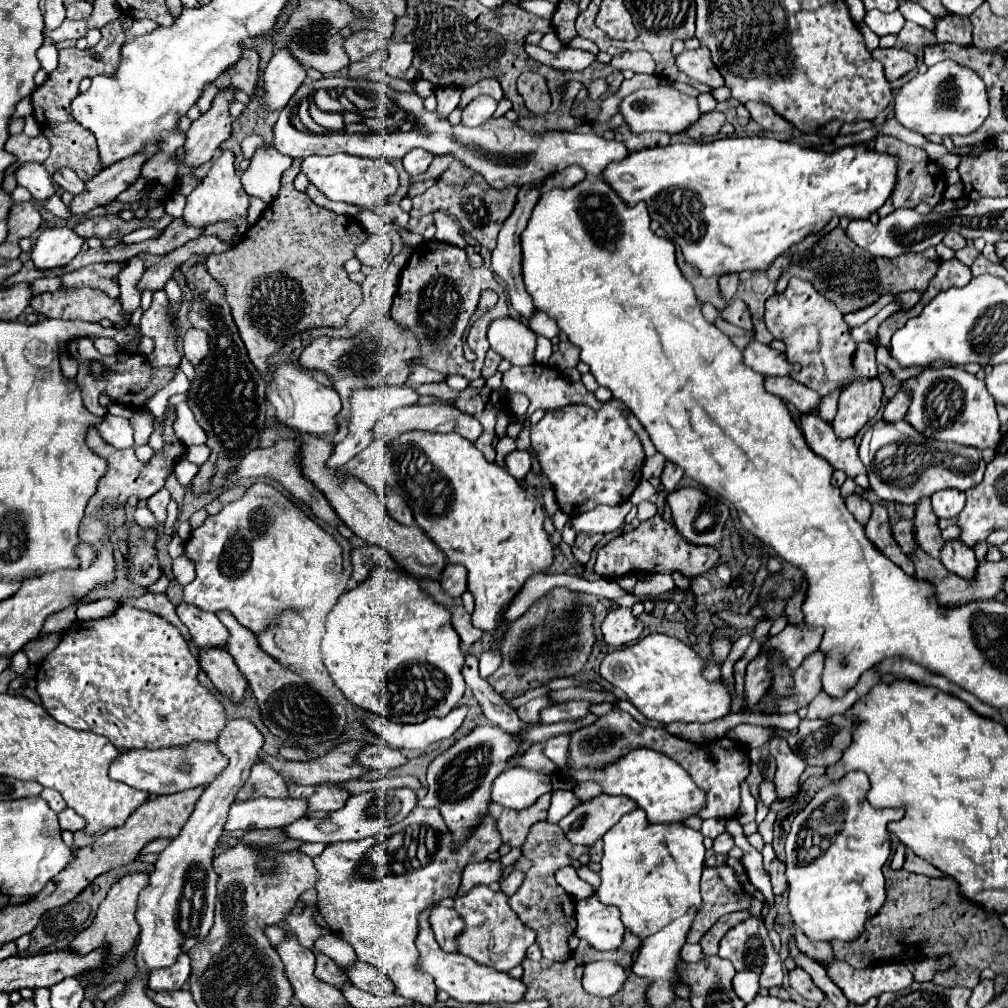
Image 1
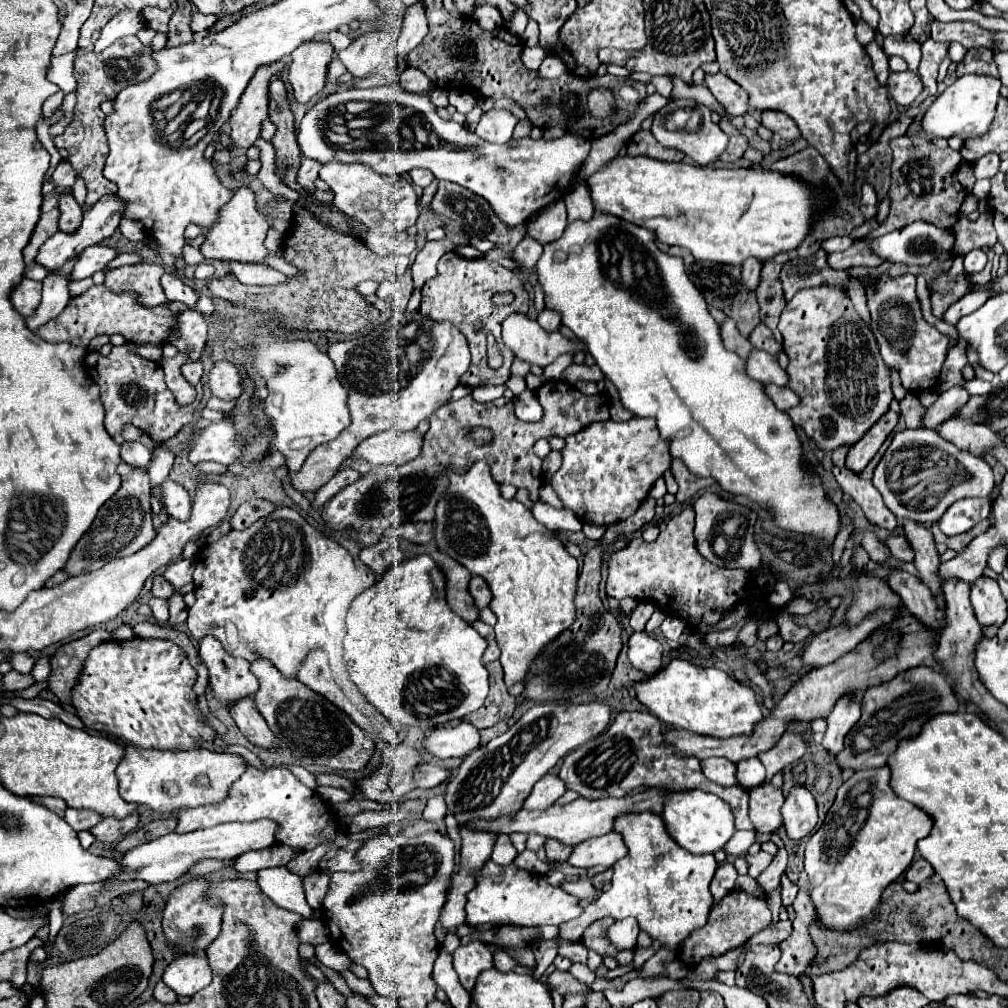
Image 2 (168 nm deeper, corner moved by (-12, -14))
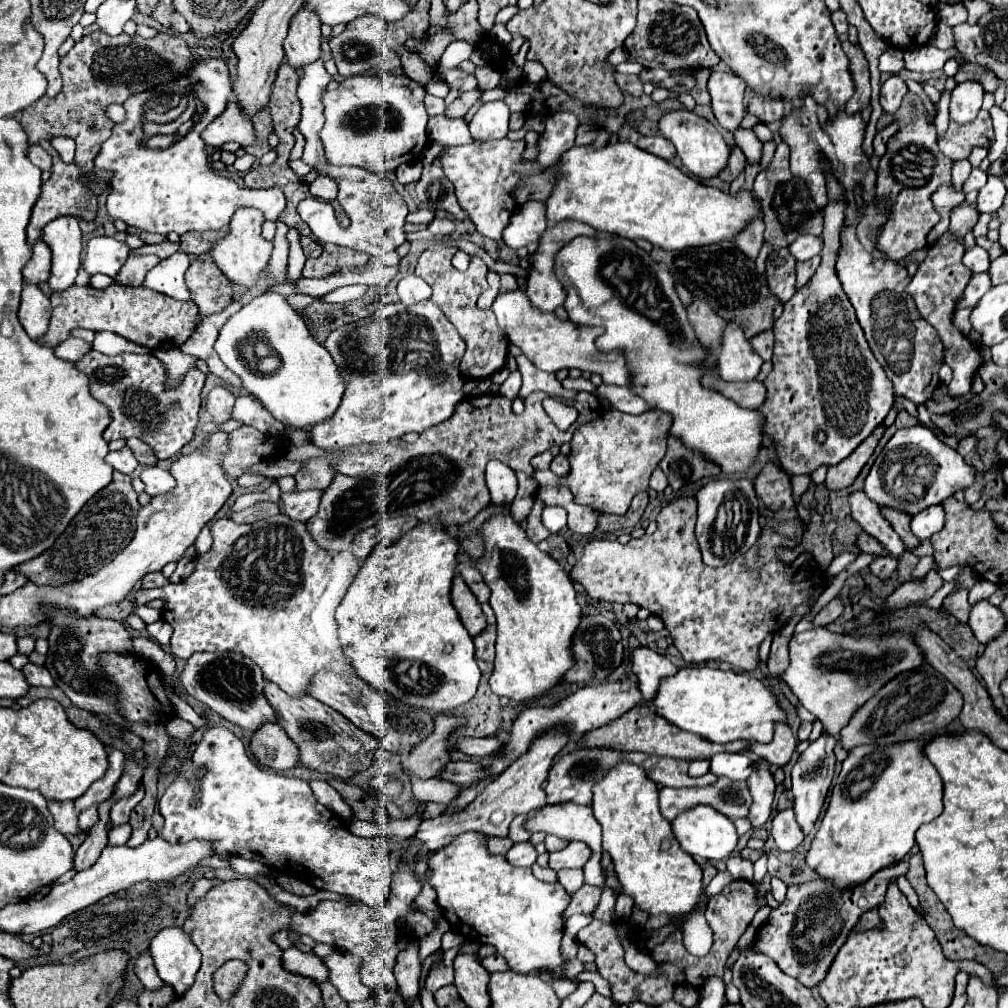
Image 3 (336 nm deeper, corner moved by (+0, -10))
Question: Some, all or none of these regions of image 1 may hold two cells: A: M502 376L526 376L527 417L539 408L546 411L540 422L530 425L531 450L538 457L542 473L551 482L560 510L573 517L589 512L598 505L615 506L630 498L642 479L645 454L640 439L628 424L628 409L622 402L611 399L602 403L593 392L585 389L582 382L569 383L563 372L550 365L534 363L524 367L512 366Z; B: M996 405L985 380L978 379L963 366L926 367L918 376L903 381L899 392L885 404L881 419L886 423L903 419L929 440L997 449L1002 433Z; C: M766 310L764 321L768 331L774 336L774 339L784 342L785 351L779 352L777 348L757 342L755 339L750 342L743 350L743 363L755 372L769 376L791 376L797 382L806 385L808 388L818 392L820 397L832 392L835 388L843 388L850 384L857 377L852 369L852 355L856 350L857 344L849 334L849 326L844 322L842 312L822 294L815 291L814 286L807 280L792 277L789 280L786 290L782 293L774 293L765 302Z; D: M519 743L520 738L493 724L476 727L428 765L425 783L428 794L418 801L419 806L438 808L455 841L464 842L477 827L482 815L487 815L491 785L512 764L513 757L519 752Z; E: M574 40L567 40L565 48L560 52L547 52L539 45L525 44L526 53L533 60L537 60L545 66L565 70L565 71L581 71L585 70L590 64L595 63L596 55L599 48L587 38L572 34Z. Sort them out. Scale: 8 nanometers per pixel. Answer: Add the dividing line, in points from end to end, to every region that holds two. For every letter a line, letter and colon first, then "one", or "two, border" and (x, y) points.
A: two, border (603, 403), (597, 409), (583, 403), (571, 403), (564, 407), (557, 407), (546, 411)
B: two, border (901, 389), (909, 397), (909, 404), (903, 419)
C: two, border (785, 351), (786, 357), (798, 365), (798, 369), (790, 375)
D: one
E: two, border (565, 47), (585, 49), (595, 55)

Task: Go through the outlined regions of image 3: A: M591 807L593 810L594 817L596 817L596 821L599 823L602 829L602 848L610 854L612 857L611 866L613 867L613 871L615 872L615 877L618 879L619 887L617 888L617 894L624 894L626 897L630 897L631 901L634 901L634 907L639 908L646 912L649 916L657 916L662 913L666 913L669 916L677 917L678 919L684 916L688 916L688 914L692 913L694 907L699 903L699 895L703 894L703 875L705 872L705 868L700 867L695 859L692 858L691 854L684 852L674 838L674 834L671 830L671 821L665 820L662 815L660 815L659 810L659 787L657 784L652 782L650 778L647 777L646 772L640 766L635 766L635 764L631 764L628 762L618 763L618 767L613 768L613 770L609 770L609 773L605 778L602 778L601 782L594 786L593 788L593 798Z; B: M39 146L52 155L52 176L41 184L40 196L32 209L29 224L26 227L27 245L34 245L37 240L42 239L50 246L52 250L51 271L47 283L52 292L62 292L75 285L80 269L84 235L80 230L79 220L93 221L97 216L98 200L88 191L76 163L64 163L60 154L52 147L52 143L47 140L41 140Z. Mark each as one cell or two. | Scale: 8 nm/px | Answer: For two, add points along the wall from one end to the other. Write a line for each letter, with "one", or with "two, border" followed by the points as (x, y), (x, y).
A: one
B: two, border (79, 219), (68, 214), (58, 215), (42, 229), (41, 238)

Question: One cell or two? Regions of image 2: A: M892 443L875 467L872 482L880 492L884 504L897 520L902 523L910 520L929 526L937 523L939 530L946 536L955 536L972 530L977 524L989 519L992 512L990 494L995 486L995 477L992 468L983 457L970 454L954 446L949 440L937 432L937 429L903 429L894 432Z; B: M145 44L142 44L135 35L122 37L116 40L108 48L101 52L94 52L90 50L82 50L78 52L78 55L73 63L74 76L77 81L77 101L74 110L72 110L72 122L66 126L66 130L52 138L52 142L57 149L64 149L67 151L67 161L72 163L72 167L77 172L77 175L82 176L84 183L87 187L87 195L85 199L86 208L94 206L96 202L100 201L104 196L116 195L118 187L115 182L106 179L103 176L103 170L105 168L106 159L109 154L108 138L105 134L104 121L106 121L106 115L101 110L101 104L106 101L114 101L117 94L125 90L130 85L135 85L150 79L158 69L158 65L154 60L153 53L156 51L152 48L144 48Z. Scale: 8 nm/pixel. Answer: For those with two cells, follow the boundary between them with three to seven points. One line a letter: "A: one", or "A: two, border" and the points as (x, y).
A: two, border (989, 497), (957, 499), (943, 512), (937, 522)
B: one

